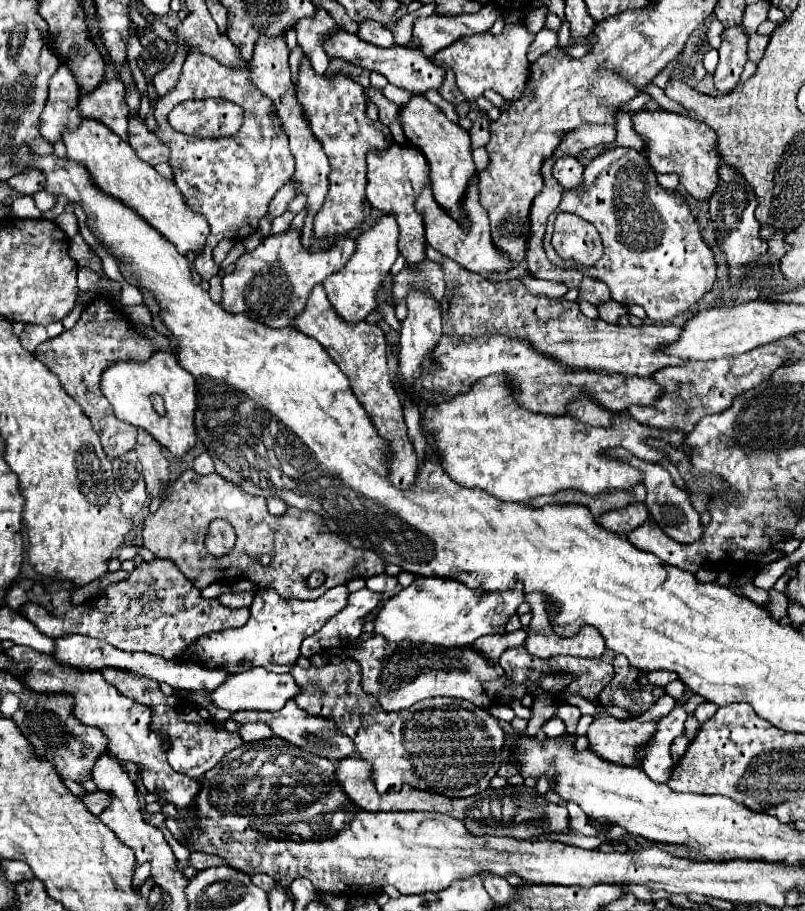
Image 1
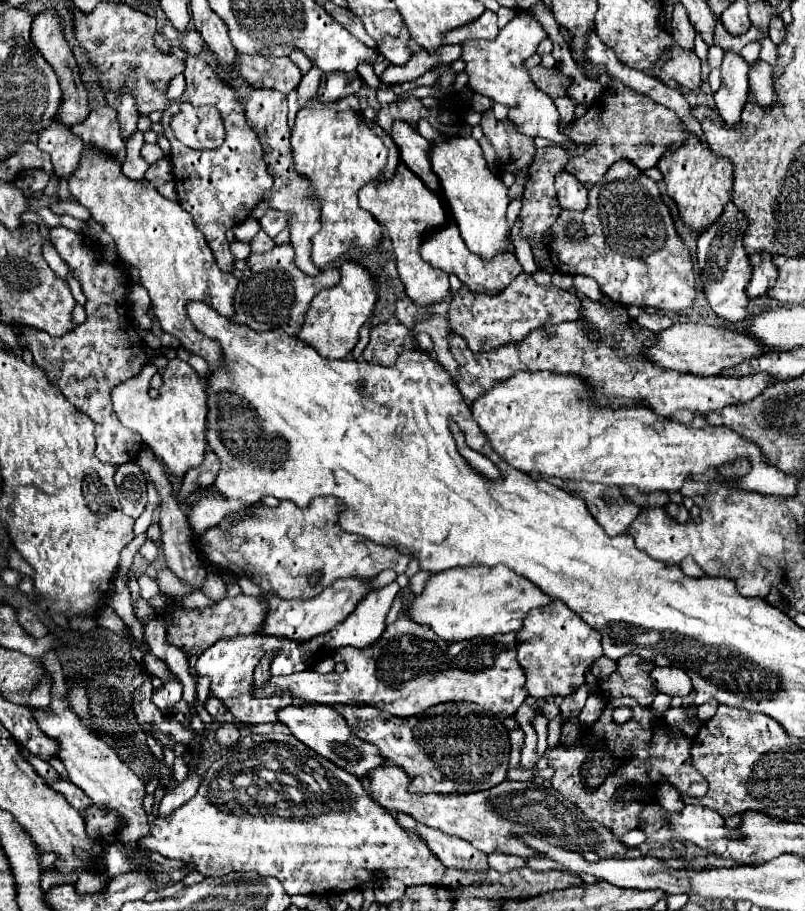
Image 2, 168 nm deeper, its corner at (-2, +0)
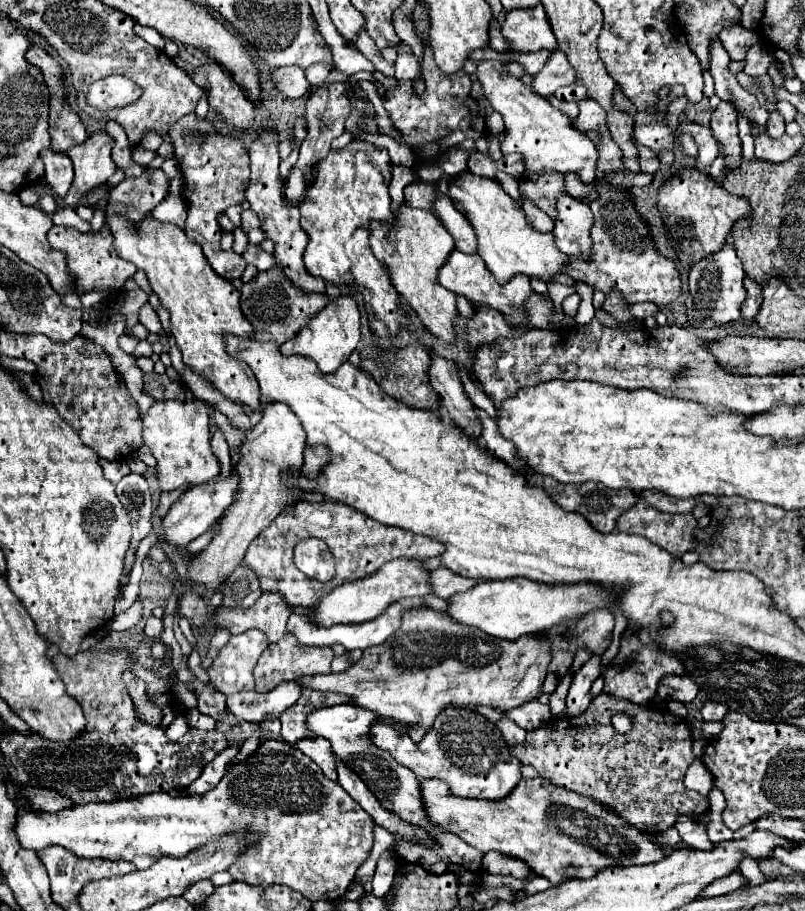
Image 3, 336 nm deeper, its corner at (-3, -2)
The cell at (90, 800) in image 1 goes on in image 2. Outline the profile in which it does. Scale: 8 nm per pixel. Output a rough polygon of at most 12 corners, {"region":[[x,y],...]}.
{"region":[[69,780],[47,784],[61,792],[75,810],[85,810],[89,796]]}

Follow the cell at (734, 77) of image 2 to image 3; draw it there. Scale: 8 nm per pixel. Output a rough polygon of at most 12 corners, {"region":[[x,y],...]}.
{"region":[[722,102],[712,112],[712,134],[724,166],[736,170],[742,154],[734,106]]}

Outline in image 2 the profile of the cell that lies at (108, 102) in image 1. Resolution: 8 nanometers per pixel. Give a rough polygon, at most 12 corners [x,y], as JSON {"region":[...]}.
{"region":[[111,106],[93,110],[73,132],[119,160],[125,138]]}

